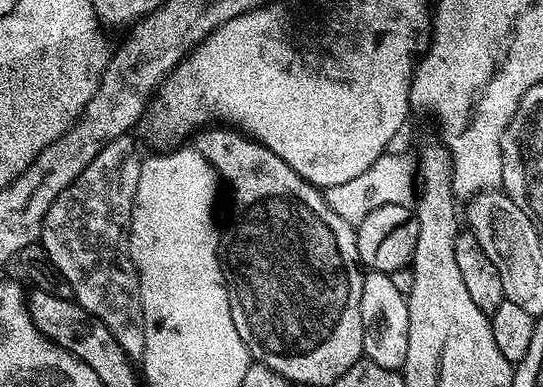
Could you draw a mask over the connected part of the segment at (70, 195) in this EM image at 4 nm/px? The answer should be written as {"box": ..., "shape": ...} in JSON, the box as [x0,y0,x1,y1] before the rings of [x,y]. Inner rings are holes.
{"box":[39,135,145,359],"shape":[[[126,135],[107,143],[107,147],[103,147],[103,151],[99,151],[99,155],[95,155],[95,159],[91,159],[87,171],[83,171],[83,175],[79,175],[79,179],[75,179],[75,183],[71,183],[71,187],[67,187],[67,191],[63,191],[63,195],[59,195],[59,199],[55,199],[55,203],[51,203],[51,211],[47,211],[45,222],[41,228],[39,243],[45,248],[51,263],[61,272],[65,282],[72,287],[72,300],[82,305],[91,316],[97,317],[103,322],[107,331],[113,333],[115,343],[119,343],[119,347],[123,347],[123,351],[130,359],[141,359],[145,355],[145,316],[141,310],[141,287],[137,279],[137,270],[133,268],[133,261],[129,258],[129,224],[133,218],[133,200],[139,183],[137,173],[141,169],[143,157],[142,154],[137,154],[137,145],[132,141],[133,139],[132,136]]]}

